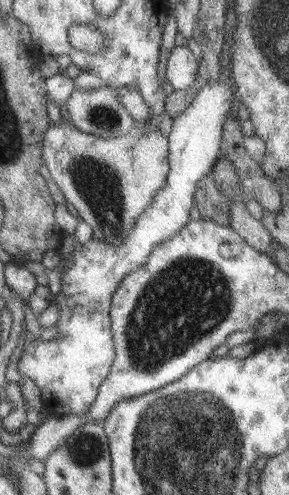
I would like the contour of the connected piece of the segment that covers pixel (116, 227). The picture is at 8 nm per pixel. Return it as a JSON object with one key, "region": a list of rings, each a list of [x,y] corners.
{"region":[[[61,119],[47,127],[41,145],[41,159],[50,171],[51,180],[59,186],[67,201],[74,205],[81,219],[92,227],[93,238],[105,244],[121,245],[141,212],[153,203],[156,194],[165,187],[169,173],[169,138],[157,126],[156,123],[155,131],[145,131],[144,122],[141,122],[129,132],[113,138],[101,138],[79,131],[69,120]]]}

